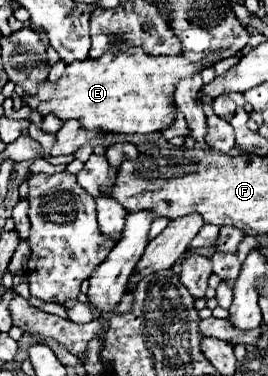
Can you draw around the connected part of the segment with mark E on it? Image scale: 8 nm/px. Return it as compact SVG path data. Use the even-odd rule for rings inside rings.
M132 47L124 53L104 53L98 59L84 59L66 65L62 77L56 83L44 81L38 87L36 95L22 95L22 103L28 105L32 111L46 117L48 113L56 115L60 121L76 119L86 131L104 131L104 133L154 133L162 131L174 121L174 87L182 77L192 77L200 73L206 63L190 63L184 55L164 57L164 55L146 55L140 47Z

